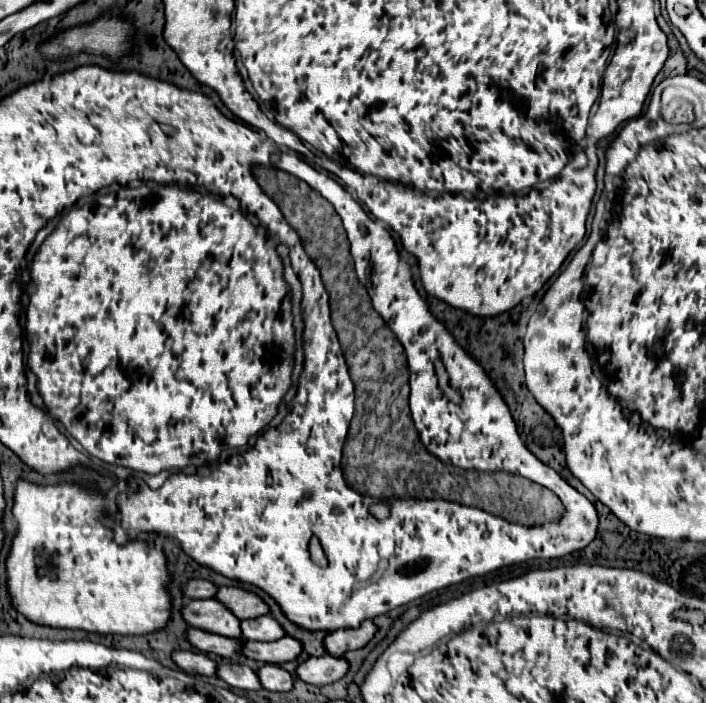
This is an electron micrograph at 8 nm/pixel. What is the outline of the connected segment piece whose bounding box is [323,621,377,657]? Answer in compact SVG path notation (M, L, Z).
M363 621L357 629L337 629L327 633L327 637L323 639L323 647L329 655L343 657L347 651L365 647L375 635L375 631L377 627L373 625L373 621Z

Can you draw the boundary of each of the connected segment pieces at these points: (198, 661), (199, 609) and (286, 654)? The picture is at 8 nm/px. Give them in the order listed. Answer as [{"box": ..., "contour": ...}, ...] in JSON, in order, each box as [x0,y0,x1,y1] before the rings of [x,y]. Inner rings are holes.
[{"box":[171,651,217,675],"contour":[[[173,651],[171,659],[175,661],[175,665],[179,669],[183,669],[185,673],[195,673],[195,675],[215,675],[217,663],[213,659],[209,659],[203,653],[197,651]]]},{"box":[181,599,241,639],"contour":[[[193,599],[181,607],[181,615],[191,627],[231,639],[241,637],[239,619],[215,599]]]},{"box":[239,637,301,663],"contour":[[[281,637],[277,641],[261,643],[261,641],[243,641],[239,653],[247,659],[263,661],[263,663],[285,663],[293,661],[301,653],[301,643],[293,637]]]}]

